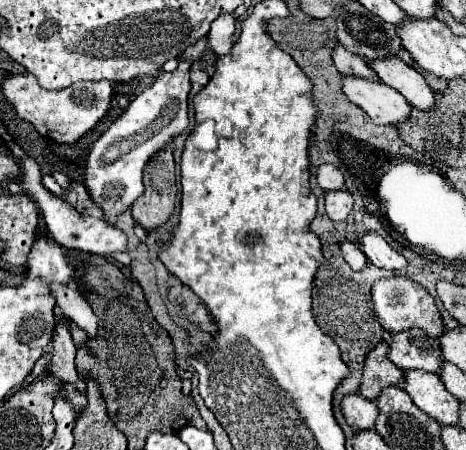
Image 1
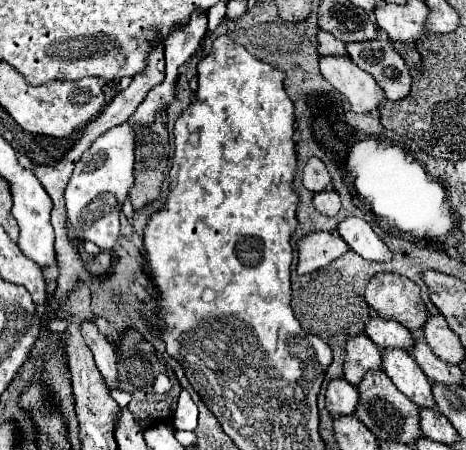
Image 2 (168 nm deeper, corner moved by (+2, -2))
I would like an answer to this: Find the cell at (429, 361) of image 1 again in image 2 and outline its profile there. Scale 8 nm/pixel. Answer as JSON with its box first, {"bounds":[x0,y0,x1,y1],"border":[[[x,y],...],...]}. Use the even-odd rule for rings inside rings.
{"bounds":[365,316,413,350],"border":[[[369,316],[365,324],[365,334],[377,344],[377,348],[403,348],[411,350],[413,334],[395,320],[383,316]]]}

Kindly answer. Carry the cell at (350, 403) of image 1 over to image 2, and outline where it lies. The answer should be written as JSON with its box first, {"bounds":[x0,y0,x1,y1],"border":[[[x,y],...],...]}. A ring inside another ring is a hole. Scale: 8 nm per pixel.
{"bounds":[325,378,359,416],"border":[[[333,378],[329,382],[325,394],[325,406],[333,416],[353,414],[357,408],[357,400],[359,400],[357,388],[345,382],[345,378]]]}

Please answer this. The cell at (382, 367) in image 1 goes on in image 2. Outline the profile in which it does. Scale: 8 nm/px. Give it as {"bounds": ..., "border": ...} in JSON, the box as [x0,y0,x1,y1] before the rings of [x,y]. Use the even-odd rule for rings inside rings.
{"bounds":[343,334,381,384],"border":[[[357,334],[345,340],[345,364],[343,376],[351,384],[359,384],[367,370],[381,368],[381,352],[367,334]]]}

